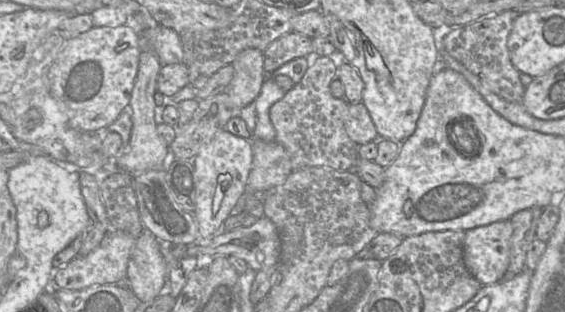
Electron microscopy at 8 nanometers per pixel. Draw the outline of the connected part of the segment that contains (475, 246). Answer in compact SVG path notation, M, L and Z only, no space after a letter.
M509 220L465 231L464 264L482 285L491 285L503 280L510 262L512 233L513 227Z

